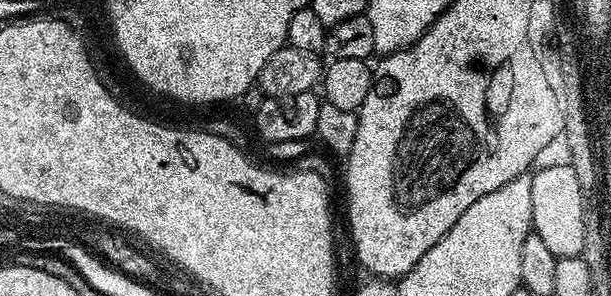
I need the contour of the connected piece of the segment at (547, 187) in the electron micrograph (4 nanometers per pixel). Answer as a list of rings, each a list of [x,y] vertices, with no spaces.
[[[567,162],[551,164],[531,176],[533,186],[533,218],[531,227],[534,235],[544,240],[545,246],[553,250],[555,257],[580,255],[584,245],[585,229],[581,218],[580,183]]]

